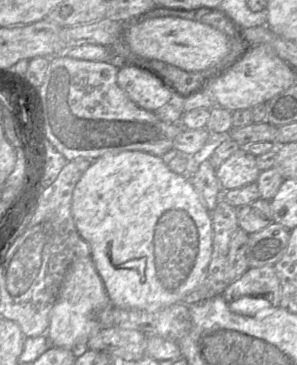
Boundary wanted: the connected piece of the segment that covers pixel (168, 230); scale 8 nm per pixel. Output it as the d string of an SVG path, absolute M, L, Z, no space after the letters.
M123 151L117 154L105 154L95 159L73 190L71 213L79 235L90 247L90 257L112 306L155 312L182 302L202 282L213 248L211 212L201 202L190 178L172 172L161 157L142 151Z

